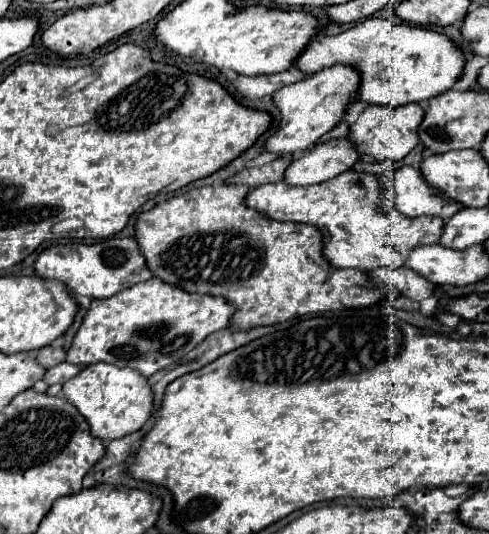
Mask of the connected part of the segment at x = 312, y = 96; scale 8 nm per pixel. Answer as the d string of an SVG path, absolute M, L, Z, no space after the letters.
M334 65L310 75L304 81L282 87L274 93L274 103L280 111L280 125L264 143L264 151L274 155L288 155L310 149L324 133L328 133L344 115L348 103L354 101L360 77L358 71L346 65Z

